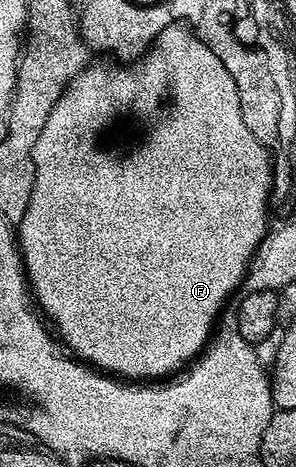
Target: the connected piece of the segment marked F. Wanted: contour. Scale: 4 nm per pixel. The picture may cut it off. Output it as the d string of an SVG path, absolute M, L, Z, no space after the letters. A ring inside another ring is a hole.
M181 23L169 25L157 34L153 44L138 57L141 58L130 65L86 65L85 70L63 91L55 107L51 107L43 127L31 141L33 190L27 211L16 226L17 244L21 247L21 258L25 260L25 276L29 278L31 297L36 308L44 314L64 348L74 358L121 379L165 379L173 375L168 373L176 369L184 370L204 350L214 332L215 322L220 318L222 309L226 308L228 301L225 300L233 292L236 294L245 280L249 260L267 232L265 209L267 211L270 208L275 169L269 166L270 150L261 145L243 123L235 79L227 67L223 67L219 55L215 55L215 51L211 51L211 47L207 47L207 43L203 43L192 28ZM128 113L134 113L143 124L149 125L145 138L138 143L137 149L129 149L126 153L104 149L100 141L105 129L111 128Z

